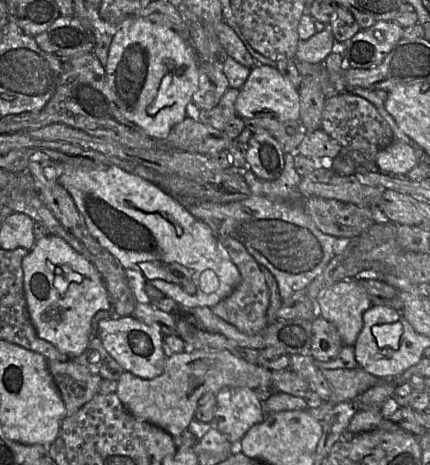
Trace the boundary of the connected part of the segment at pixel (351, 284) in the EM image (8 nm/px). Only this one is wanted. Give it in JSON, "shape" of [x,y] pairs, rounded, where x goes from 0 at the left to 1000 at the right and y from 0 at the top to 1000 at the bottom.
{"shape":[[[833,598],[760,619],[735,645],[737,677],[774,697],[800,742],[823,744],[844,703],[844,675],[865,658]]]}

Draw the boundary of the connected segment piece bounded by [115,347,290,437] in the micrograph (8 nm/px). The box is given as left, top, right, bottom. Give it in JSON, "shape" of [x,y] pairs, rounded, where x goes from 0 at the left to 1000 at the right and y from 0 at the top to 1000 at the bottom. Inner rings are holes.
{"shape":[[[642,746],[602,753],[598,783],[577,781],[533,753],[433,751],[386,768],[379,802],[356,815],[330,815],[288,798],[267,845],[309,897],[367,916],[402,940],[437,920],[460,862],[477,845],[502,847],[521,832],[633,830],[633,798],[660,796],[672,781],[674,763]]]}

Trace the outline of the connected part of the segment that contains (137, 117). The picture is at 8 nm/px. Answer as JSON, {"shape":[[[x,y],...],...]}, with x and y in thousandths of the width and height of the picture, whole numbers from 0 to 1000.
{"shape":[[[295,37],[270,65],[253,101],[244,159],[260,215],[286,249],[342,292],[384,299],[398,277],[421,265],[444,241],[447,209],[460,191],[463,120],[444,88],[433,88],[409,67],[326,37]]]}

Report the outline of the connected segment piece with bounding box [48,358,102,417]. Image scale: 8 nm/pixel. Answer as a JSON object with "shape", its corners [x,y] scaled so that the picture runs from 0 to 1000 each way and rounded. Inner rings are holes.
{"shape":[[[165,770],[112,776],[112,791],[149,865],[151,897],[174,890],[230,845],[237,813]]]}

